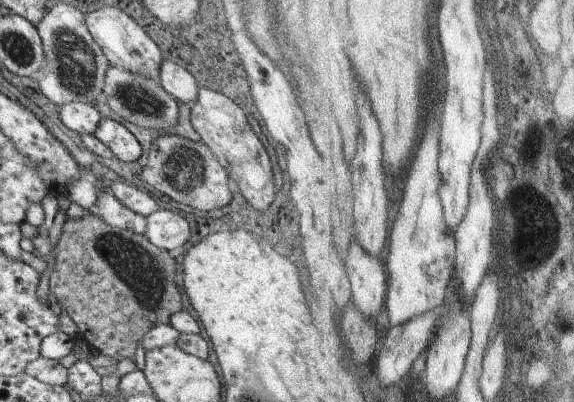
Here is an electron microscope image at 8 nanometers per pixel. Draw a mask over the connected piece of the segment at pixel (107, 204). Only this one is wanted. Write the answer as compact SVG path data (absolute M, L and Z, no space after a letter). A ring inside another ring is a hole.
M101 190L102 196L97 198L98 216L112 227L126 228L132 232L144 235L146 219L126 208L109 190Z

